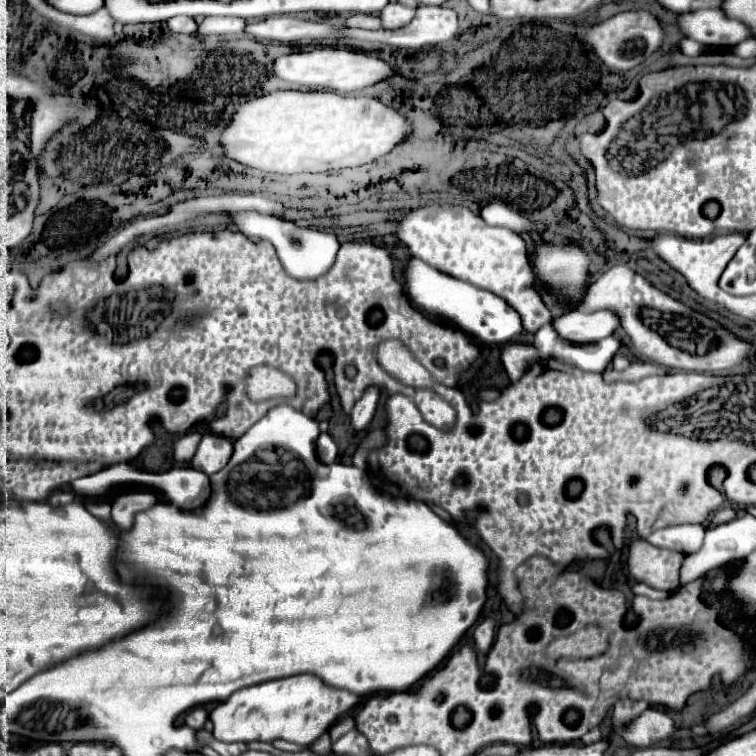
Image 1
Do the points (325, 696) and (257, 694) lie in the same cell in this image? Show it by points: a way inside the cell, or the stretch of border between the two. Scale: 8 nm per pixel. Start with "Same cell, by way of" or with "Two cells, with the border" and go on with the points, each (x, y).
Same cell, by way of (304, 695)

